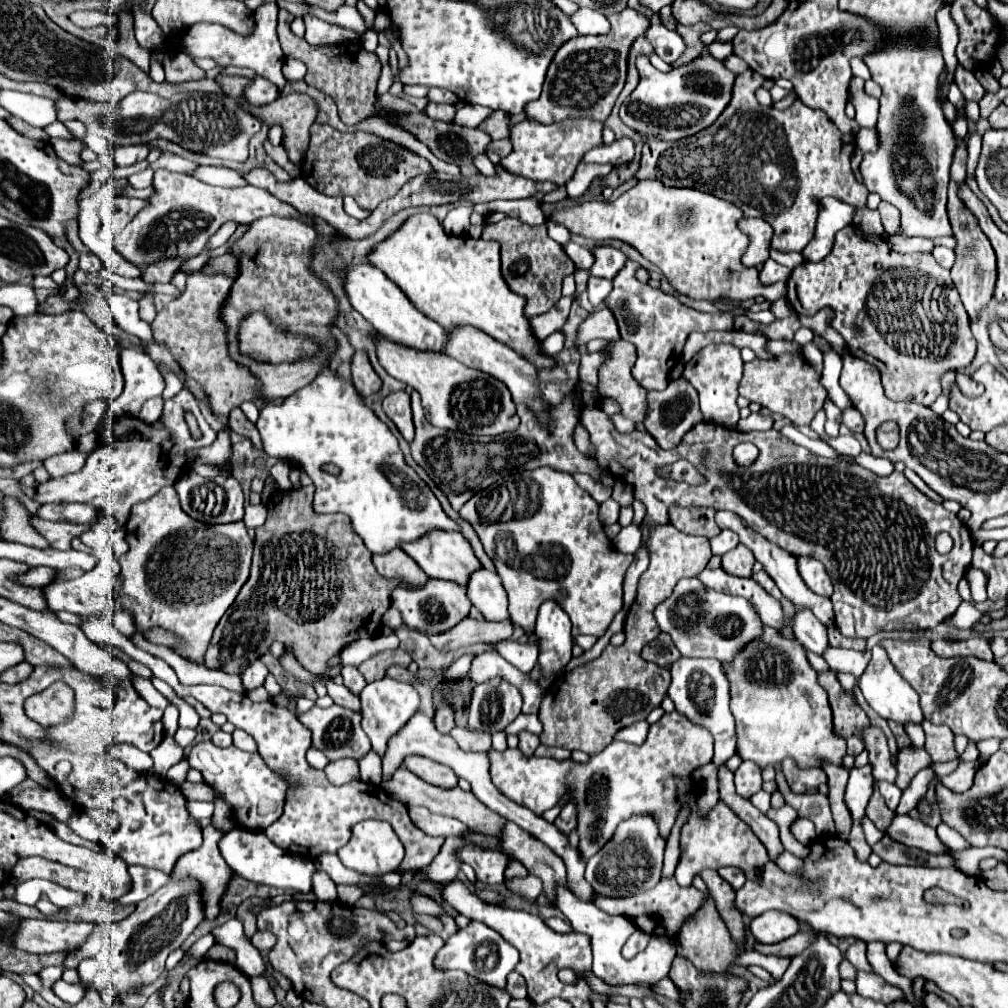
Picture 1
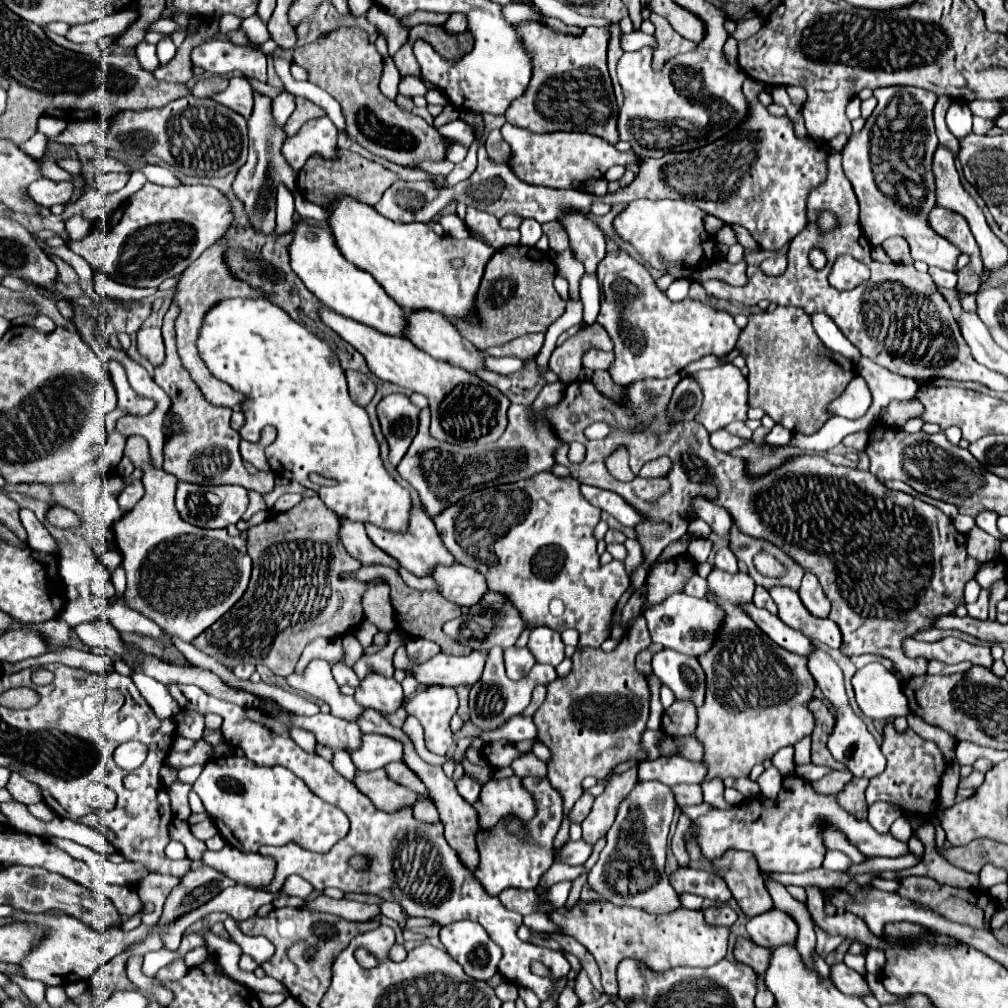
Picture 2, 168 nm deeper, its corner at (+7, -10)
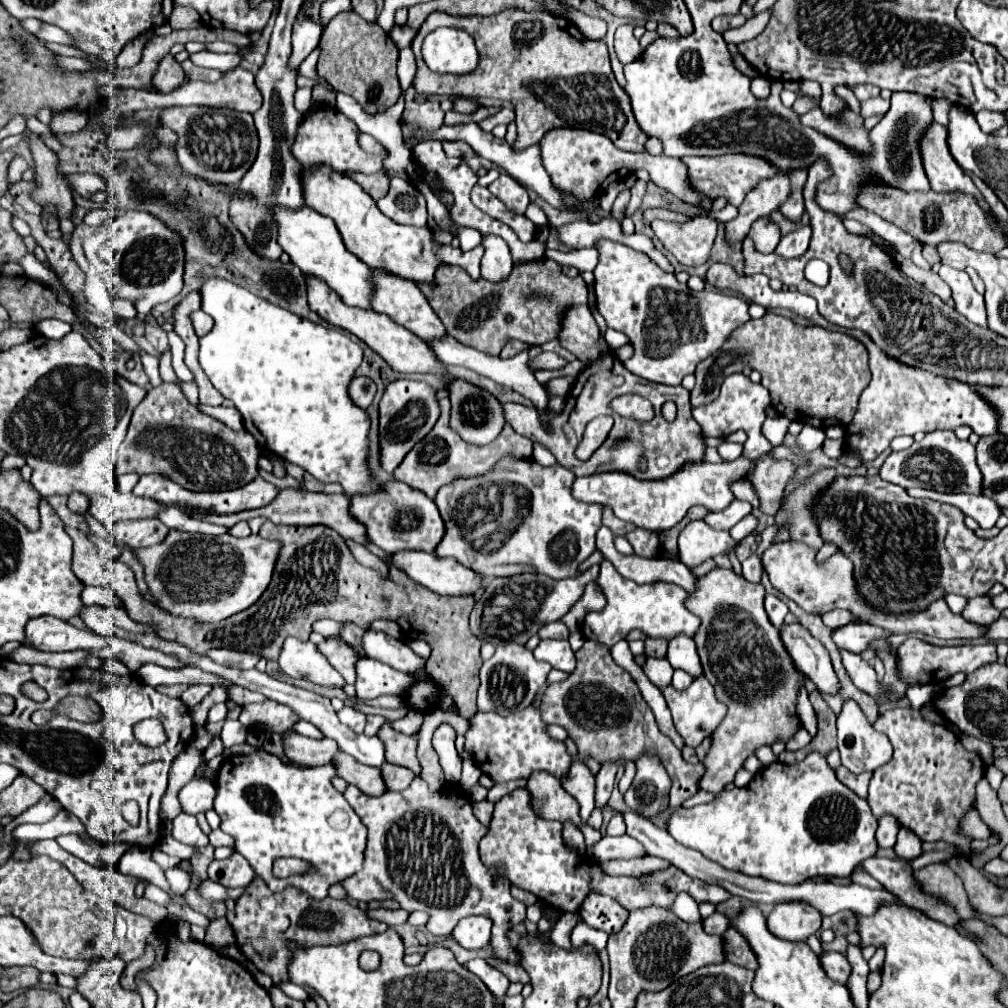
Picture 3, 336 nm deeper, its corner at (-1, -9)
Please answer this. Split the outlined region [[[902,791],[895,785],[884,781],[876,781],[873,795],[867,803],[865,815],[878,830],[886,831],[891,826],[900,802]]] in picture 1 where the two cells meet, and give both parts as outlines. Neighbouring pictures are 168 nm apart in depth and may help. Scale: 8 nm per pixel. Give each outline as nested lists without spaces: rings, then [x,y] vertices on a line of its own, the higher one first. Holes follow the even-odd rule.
[[[876,781],[876,785],[879,795],[881,795],[883,801],[887,807],[896,811],[897,805],[900,802],[902,791],[895,785],[884,781]]]
[[[874,787],[873,795],[869,799],[869,803],[867,803],[865,815],[867,815],[869,821],[874,824],[878,830],[885,832],[898,814],[896,811],[887,807],[881,795],[879,795],[877,787]]]

